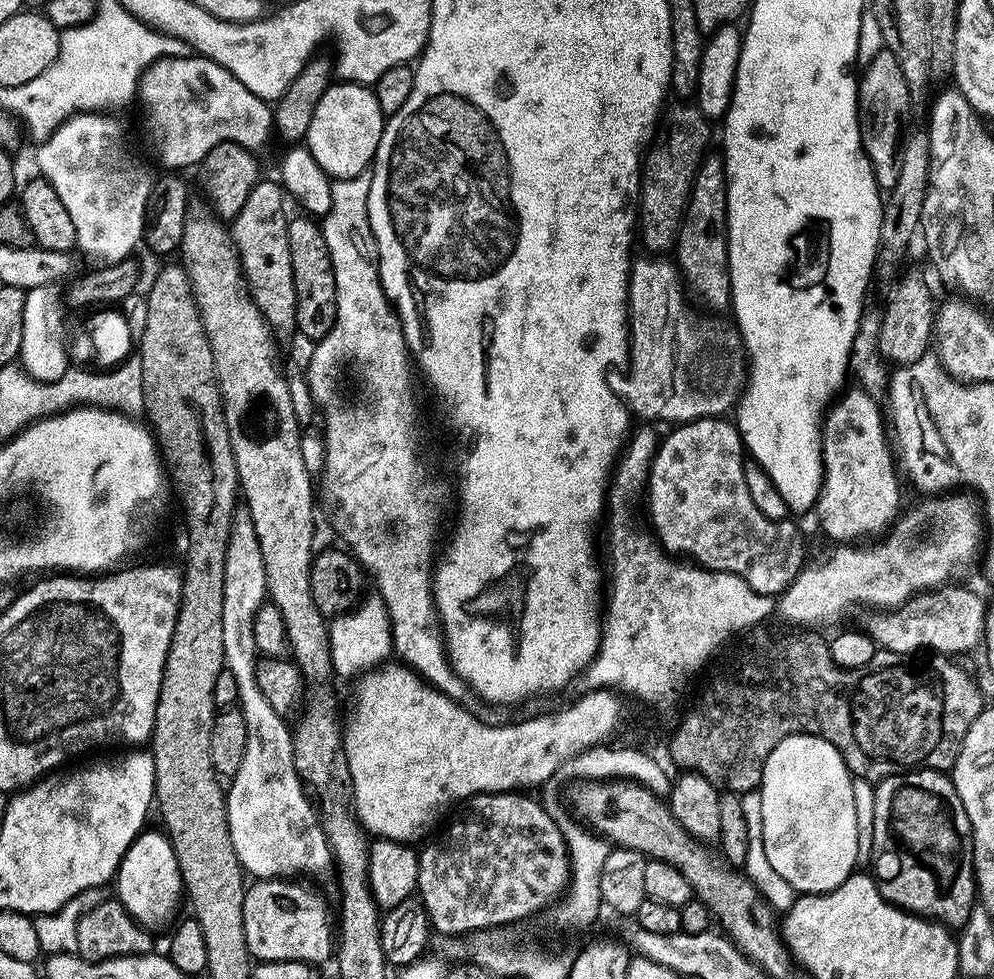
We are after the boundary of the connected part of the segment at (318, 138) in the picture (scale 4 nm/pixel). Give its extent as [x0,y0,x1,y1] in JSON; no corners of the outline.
[306,82,385,181]

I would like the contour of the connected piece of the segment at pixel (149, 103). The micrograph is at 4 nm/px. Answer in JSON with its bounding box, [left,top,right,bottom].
[138,56,275,172]

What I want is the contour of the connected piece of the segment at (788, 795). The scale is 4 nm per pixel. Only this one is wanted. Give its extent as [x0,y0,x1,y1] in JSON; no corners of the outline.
[758,734,858,896]

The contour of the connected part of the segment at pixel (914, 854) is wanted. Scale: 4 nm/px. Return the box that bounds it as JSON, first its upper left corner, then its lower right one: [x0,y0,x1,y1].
[871,770,978,930]

